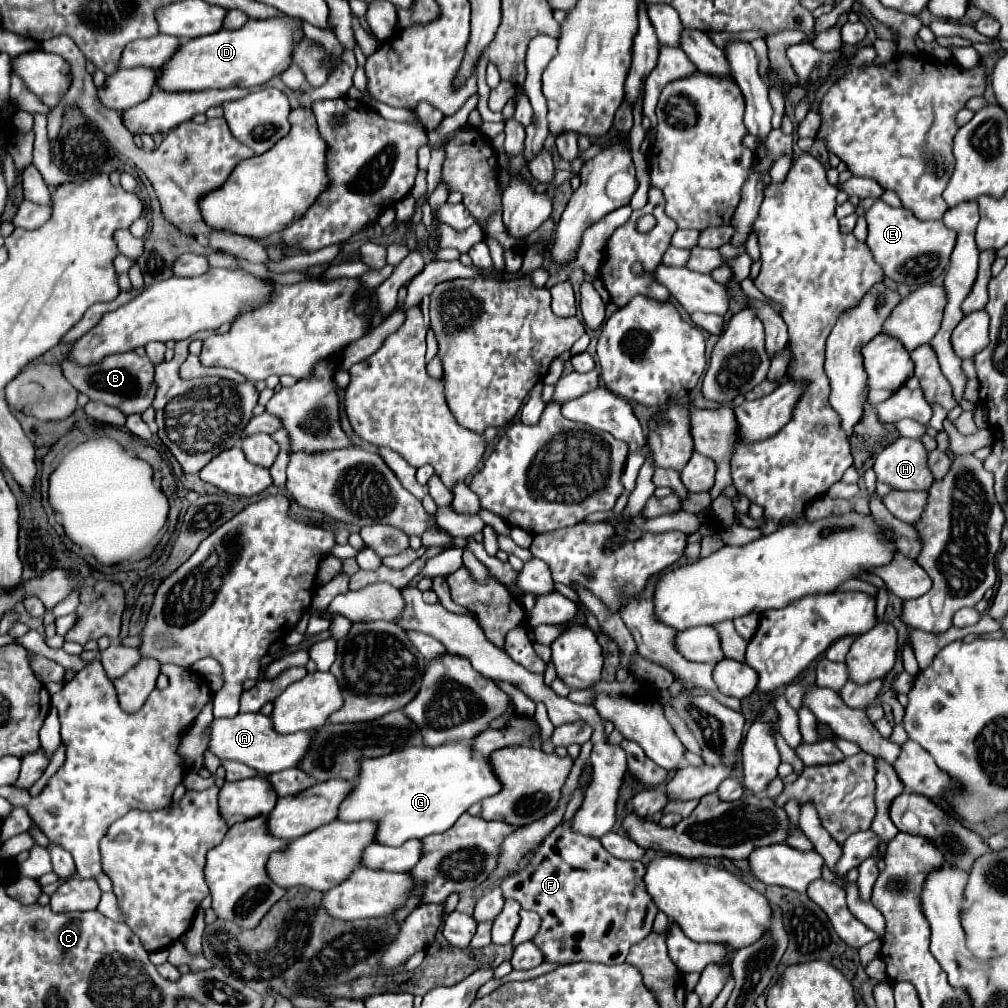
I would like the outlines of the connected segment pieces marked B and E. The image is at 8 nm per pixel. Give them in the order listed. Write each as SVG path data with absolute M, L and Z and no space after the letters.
M122 352L106 356L100 364L80 366L68 358L60 362L66 380L90 400L100 400L110 406L118 406L124 410L126 416L142 414L146 408L152 406L154 400L154 364L146 356L138 356L136 352Z
M876 200L866 212L868 238L866 244L874 254L874 260L882 266L884 276L910 286L922 286L946 272L950 254L956 244L954 230L946 228L942 220L924 222L918 220L908 208L892 208L884 200Z

